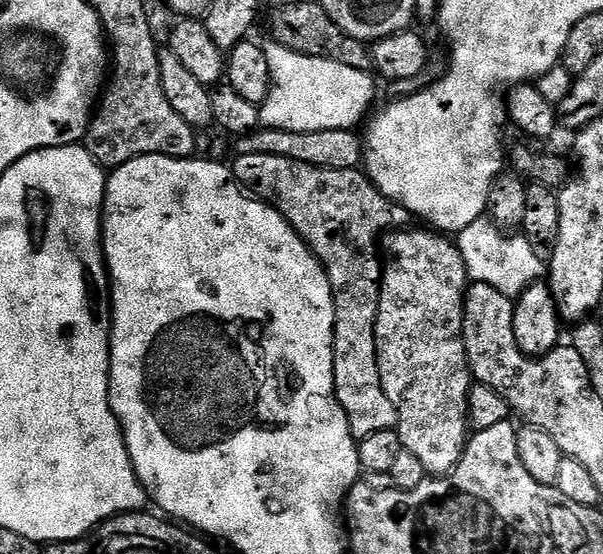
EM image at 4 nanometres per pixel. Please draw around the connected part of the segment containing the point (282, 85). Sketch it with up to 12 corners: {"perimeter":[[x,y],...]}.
{"perimeter":[[266,48],[263,127],[349,131],[376,80],[332,59]]}

